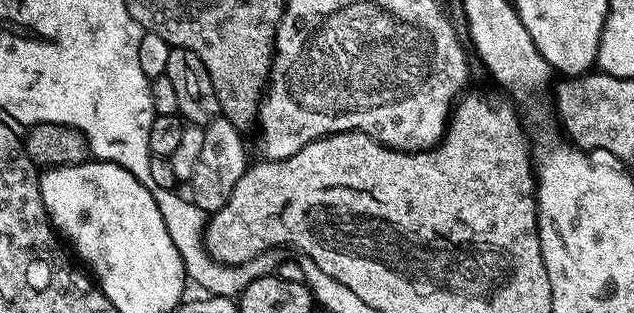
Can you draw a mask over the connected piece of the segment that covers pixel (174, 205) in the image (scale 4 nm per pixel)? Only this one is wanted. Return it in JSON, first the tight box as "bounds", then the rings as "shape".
{"bounds":[154,191,276,297],"shape":[[[155,191],[154,197],[158,203],[160,214],[168,226],[168,234],[172,234],[172,242],[176,242],[176,250],[180,250],[182,261],[186,267],[186,274],[191,285],[199,284],[203,288],[203,293],[211,296],[237,297],[248,286],[250,280],[255,280],[261,276],[269,276],[275,271],[276,259],[273,251],[263,252],[249,264],[238,267],[230,267],[219,264],[213,260],[204,247],[204,229],[208,223],[207,213],[197,208],[185,195],[177,196],[177,191]]]}

